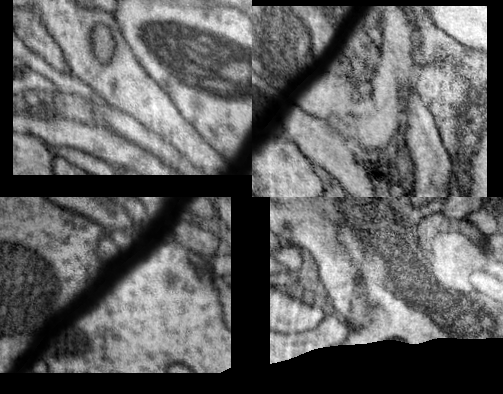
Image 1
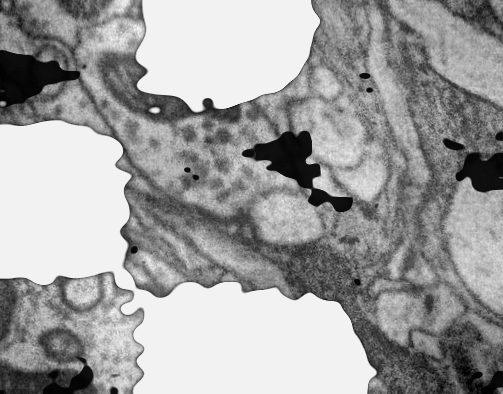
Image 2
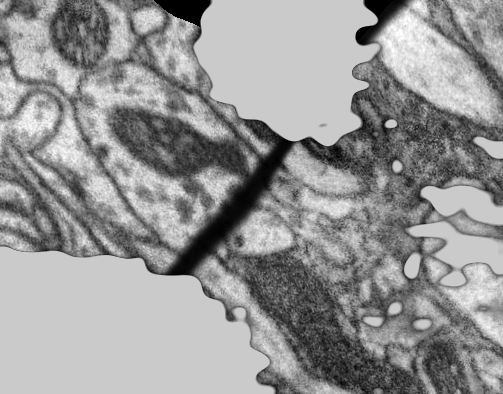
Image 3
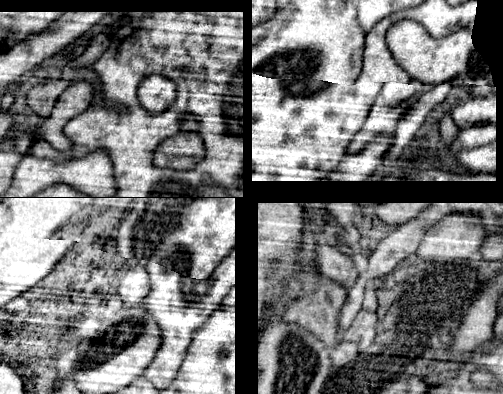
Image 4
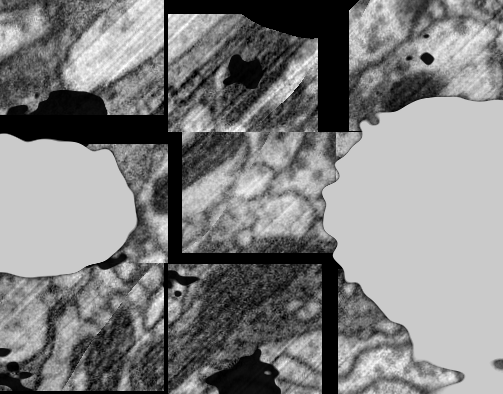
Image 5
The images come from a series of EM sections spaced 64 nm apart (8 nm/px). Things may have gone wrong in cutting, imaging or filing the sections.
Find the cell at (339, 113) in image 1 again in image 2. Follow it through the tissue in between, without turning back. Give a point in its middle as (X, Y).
(338, 140)

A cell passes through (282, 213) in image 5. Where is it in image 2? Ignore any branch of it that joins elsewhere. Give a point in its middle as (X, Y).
(280, 218)

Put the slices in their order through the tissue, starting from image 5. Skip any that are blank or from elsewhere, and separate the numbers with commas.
5, 4, 3, 2, 1

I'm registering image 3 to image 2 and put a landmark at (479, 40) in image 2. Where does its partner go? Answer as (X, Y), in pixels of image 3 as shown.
(449, 53)

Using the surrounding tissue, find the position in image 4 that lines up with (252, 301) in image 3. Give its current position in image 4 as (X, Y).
(476, 296)

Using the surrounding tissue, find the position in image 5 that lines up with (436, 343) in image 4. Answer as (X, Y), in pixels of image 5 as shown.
(240, 331)

